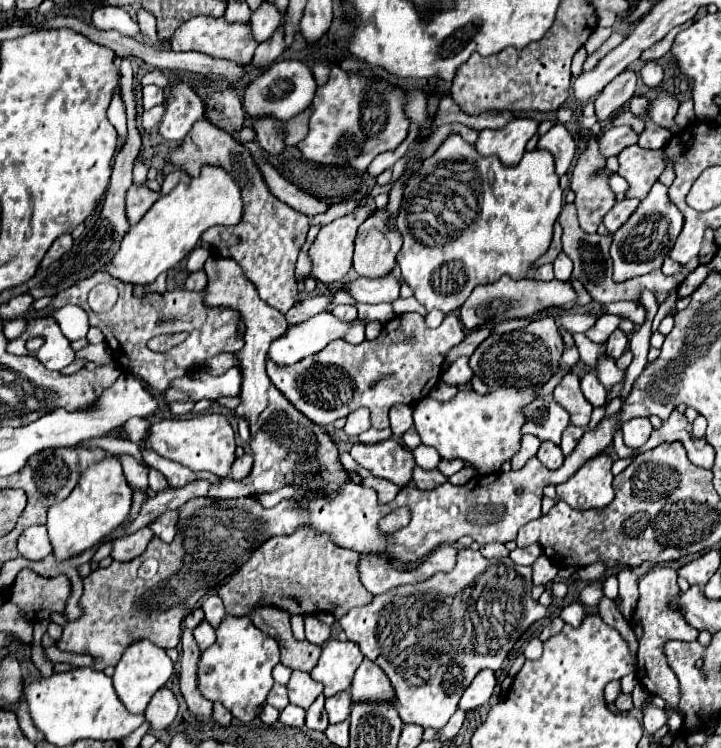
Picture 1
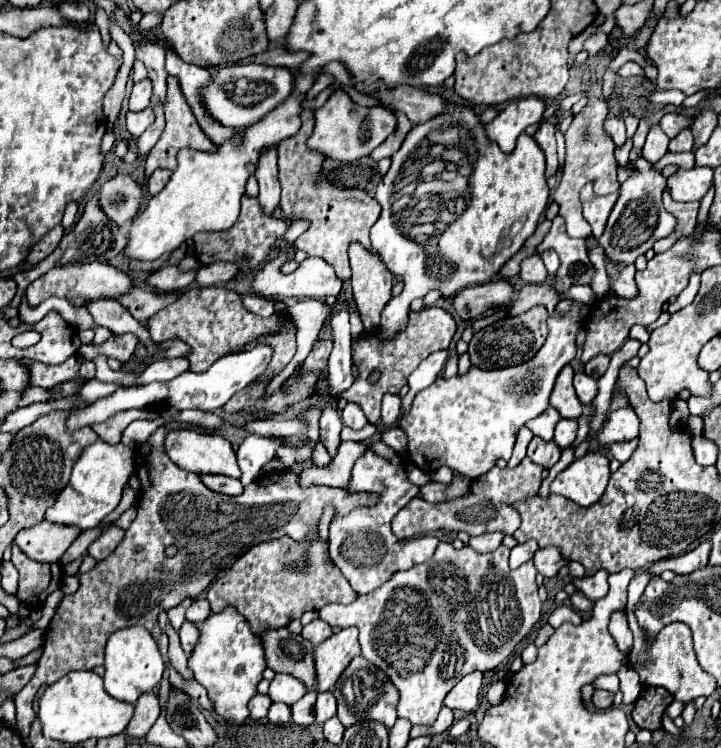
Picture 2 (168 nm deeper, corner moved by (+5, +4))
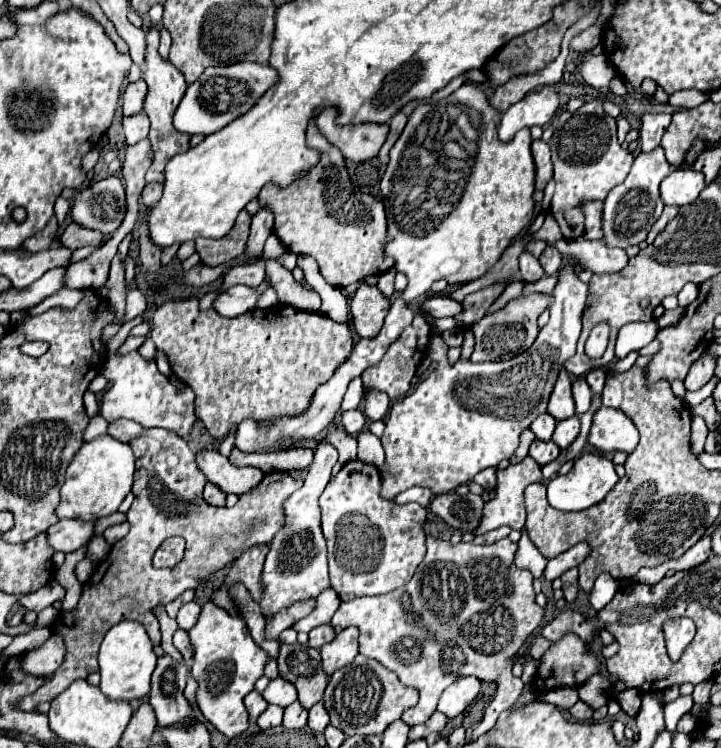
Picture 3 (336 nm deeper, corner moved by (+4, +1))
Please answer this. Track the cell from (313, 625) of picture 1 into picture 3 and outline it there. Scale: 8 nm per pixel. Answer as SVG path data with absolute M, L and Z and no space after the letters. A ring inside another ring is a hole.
M321 624L321 626L315 626L311 632L309 632L309 646L311 648L321 648L323 644L331 642L335 638L335 630L331 624Z

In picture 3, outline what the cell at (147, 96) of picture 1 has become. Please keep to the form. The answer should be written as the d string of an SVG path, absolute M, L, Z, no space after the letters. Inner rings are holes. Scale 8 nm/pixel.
M143 80L127 84L127 88L123 92L123 116L139 114L143 110L145 94L147 94L147 84Z

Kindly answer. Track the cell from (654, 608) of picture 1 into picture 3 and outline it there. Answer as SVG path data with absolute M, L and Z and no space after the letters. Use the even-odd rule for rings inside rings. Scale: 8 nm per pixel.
M677 617L670 619L663 625L663 634L665 634L665 646L669 652L671 660L679 660L681 652L685 646L693 640L695 636L695 624L691 618Z

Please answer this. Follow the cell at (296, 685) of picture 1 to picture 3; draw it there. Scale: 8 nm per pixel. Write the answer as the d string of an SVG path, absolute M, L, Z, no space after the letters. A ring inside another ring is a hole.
M275 678L269 682L269 686L265 688L263 692L263 698L269 702L269 704L277 704L281 708L289 706L291 702L297 700L297 692L295 692L295 686L291 682L287 682L285 678Z

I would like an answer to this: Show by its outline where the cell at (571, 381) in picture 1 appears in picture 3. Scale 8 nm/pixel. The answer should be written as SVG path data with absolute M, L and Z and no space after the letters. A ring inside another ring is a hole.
M561 370L557 376L555 388L553 388L551 398L549 398L547 412L555 420L567 420L575 414L575 404L573 404L573 396L571 396L571 378L565 370Z

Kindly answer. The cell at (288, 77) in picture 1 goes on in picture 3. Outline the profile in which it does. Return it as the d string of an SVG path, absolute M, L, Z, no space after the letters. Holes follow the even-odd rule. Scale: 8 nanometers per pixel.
M239 62L231 66L211 66L205 68L203 76L195 80L173 118L173 126L183 134L213 134L233 122L237 116L245 114L255 102L271 88L271 84L277 82L277 72L271 66L253 64L253 62Z

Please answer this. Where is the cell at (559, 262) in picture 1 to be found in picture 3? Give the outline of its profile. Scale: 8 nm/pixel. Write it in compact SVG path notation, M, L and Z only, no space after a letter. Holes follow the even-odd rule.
M547 246L543 250L543 254L539 256L539 260L541 260L541 266L543 266L545 274L557 274L561 264L563 264L563 256L559 254L559 250L555 246Z

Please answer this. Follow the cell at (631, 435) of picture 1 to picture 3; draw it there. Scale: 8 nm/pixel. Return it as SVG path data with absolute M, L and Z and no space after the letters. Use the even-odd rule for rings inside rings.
M601 406L593 414L587 442L599 452L633 452L639 444L639 430L621 410Z

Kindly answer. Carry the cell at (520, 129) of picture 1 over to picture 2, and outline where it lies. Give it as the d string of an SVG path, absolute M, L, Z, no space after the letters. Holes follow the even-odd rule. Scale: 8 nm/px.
M528 97L528 99L518 99L512 101L502 113L496 115L494 121L490 121L486 129L486 137L490 141L496 141L502 151L512 153L516 147L518 135L532 123L540 123L542 113L546 105L542 99Z

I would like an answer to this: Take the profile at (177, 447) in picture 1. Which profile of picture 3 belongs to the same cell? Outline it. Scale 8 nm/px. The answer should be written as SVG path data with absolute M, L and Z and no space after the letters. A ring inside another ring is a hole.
M201 450L197 454L197 466L211 484L217 484L227 494L237 494L237 496L255 490L265 476L259 468L233 466L217 450Z

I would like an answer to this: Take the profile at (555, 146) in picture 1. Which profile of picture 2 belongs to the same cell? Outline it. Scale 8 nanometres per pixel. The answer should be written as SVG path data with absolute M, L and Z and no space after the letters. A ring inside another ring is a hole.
M548 121L540 123L540 129L536 131L534 139L536 143L542 147L544 155L546 155L546 177L552 177L556 175L558 171L558 153L556 153L556 139L554 139L554 133L556 133L556 127Z

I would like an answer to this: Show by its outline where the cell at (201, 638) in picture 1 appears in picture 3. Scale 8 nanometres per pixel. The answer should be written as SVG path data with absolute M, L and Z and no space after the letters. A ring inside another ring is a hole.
M177 630L177 632L175 632L175 636L173 636L173 644L175 644L175 648L181 652L183 660L185 660L187 664L191 664L191 658L193 658L193 646L191 646L189 636L187 636L185 630Z

